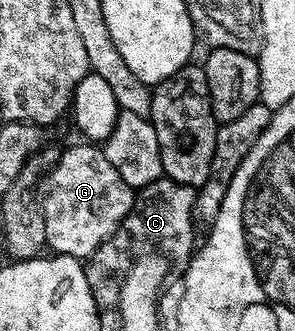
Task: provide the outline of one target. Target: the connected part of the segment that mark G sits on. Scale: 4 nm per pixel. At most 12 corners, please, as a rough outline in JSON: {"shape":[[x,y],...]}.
{"shape":[[96,143],[41,177],[46,245],[87,258],[135,192]]}

